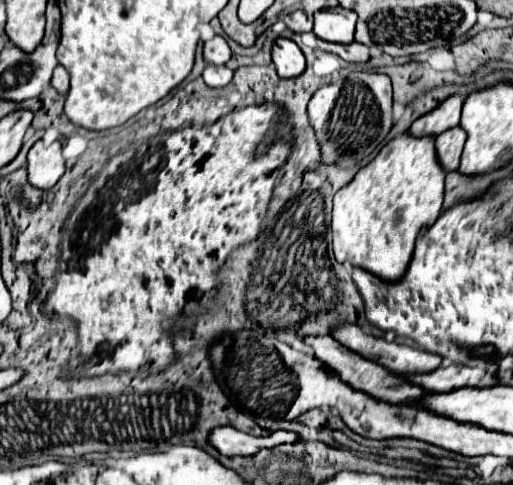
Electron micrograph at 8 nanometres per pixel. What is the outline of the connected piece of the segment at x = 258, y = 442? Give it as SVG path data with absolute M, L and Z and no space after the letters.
M218 427L210 431L210 443L226 457L246 457L254 455L264 447L276 447L280 443L294 443L298 437L292 431L274 431L266 437L254 437L234 427Z

